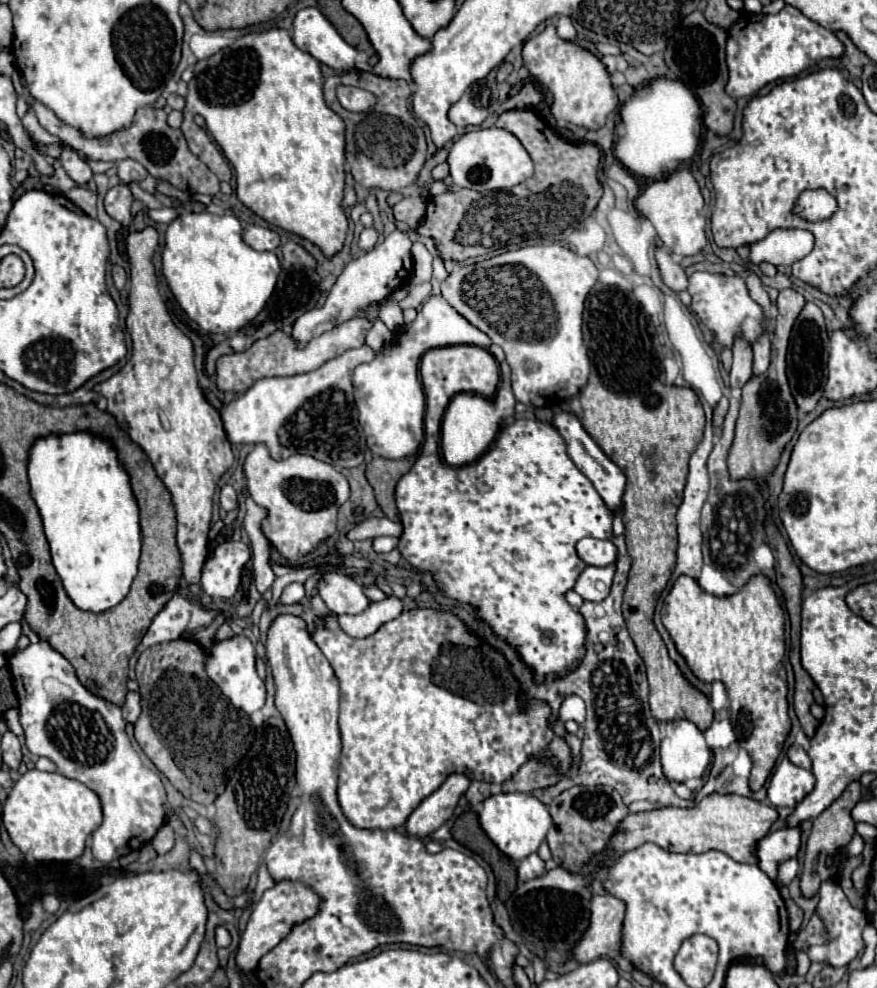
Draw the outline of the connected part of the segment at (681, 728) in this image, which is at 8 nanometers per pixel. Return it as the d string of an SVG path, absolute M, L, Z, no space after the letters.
M680 718L666 724L660 756L668 780L686 782L690 778L700 778L710 764L710 754L704 732L694 722Z

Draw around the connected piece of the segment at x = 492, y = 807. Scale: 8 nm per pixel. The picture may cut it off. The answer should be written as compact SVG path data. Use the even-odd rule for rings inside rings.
M500 792L500 794L492 794L482 802L482 810L480 810L480 826L484 828L484 832L488 834L488 838L512 860L522 860L528 854L536 852L538 846L544 842L548 828L552 826L552 818L546 810L546 806L530 796L530 794L522 794L522 792Z

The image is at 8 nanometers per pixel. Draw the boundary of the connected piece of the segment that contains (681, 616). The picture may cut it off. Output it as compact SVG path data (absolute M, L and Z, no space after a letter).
M756 574L740 592L718 598L702 590L694 578L678 576L664 600L662 624L700 680L724 682L738 744L746 748L754 760L750 788L760 790L792 728L786 700L786 670L782 670L786 652L784 610L770 578Z

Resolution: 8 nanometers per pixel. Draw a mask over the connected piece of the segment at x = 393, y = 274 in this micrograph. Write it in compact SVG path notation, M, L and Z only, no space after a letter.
M394 230L392 234L388 234L384 238L382 244L378 244L370 252L362 254L360 258L352 260L344 268L344 272L340 274L340 278L336 280L336 284L332 286L330 296L326 298L326 302L320 308L302 314L294 322L290 336L292 336L294 344L296 344L296 348L304 350L306 344L312 338L316 338L318 334L322 334L326 330L332 330L334 326L338 326L338 322L344 322L344 320L352 318L358 310L366 308L370 302L384 300L400 284L404 286L410 280L410 276L412 276L412 254L410 254L410 246L412 246L412 242L410 242L408 234L406 232L400 232L400 230Z

